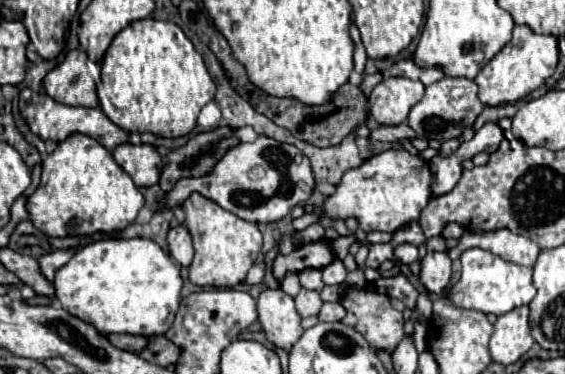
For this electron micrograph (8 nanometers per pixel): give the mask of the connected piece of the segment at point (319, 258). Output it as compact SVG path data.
M312 241L300 247L294 247L290 255L278 253L272 263L272 275L280 283L286 273L300 273L304 269L324 269L334 261L334 247L330 241Z

